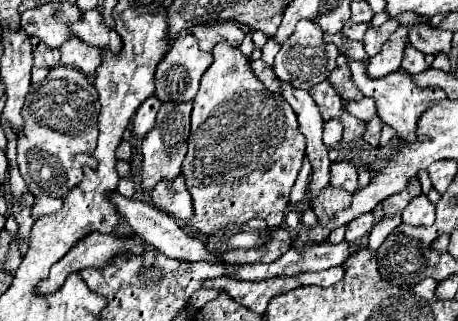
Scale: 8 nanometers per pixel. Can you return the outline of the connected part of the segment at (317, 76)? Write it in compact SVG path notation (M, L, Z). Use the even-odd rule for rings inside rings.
M301 20L295 32L287 38L287 42L281 44L281 50L277 52L277 58L275 58L273 72L277 78L289 82L291 86L309 90L311 86L329 78L329 74L335 68L337 56L339 56L339 50L335 48L335 44L325 42L323 32L315 24L311 24L311 20Z

